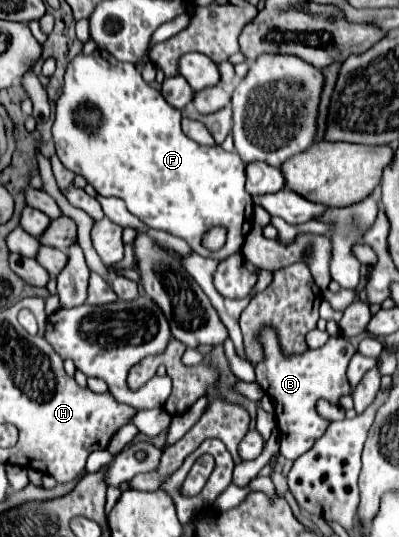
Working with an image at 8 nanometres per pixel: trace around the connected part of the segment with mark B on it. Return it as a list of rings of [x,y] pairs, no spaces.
[[[266,330],[262,334],[262,342],[268,358],[262,364],[256,364],[256,382],[262,390],[276,400],[276,424],[280,430],[280,454],[288,460],[296,460],[306,450],[314,446],[314,442],[326,432],[328,420],[322,418],[316,410],[318,400],[328,400],[330,404],[338,404],[342,396],[352,394],[352,386],[346,376],[348,362],[356,348],[344,336],[330,338],[326,346],[308,350],[300,356],[284,356],[278,346],[278,338],[274,330]]]

